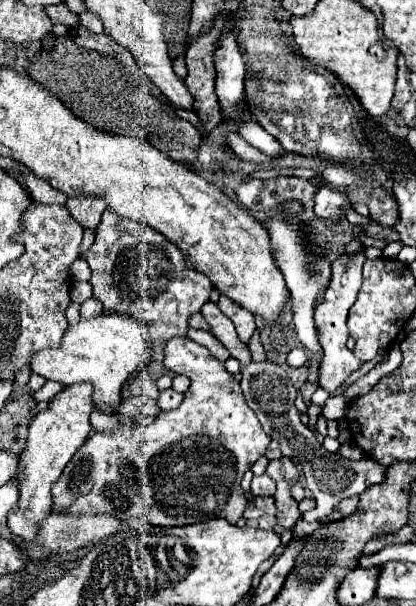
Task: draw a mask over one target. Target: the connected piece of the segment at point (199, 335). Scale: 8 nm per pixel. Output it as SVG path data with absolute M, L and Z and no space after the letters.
M188 330L188 338L190 340L194 340L196 344L202 344L204 348L208 348L220 362L226 362L228 358L230 358L230 354L228 354L228 350L210 334L210 332L206 332L206 330Z

